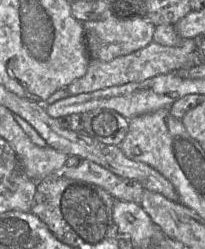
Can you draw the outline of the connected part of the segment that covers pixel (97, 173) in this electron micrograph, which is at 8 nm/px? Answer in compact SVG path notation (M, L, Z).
M82 159L80 164L76 167L64 166L59 172L52 176L63 176L84 181L97 185L109 193L122 181L122 178L116 174L87 159Z

